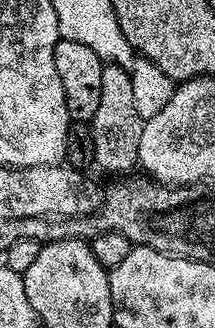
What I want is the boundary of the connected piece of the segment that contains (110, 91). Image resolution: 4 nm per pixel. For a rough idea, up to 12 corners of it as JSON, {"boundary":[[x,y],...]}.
{"boundary":[[104,63],[94,167],[130,173],[143,122],[130,71]]}

